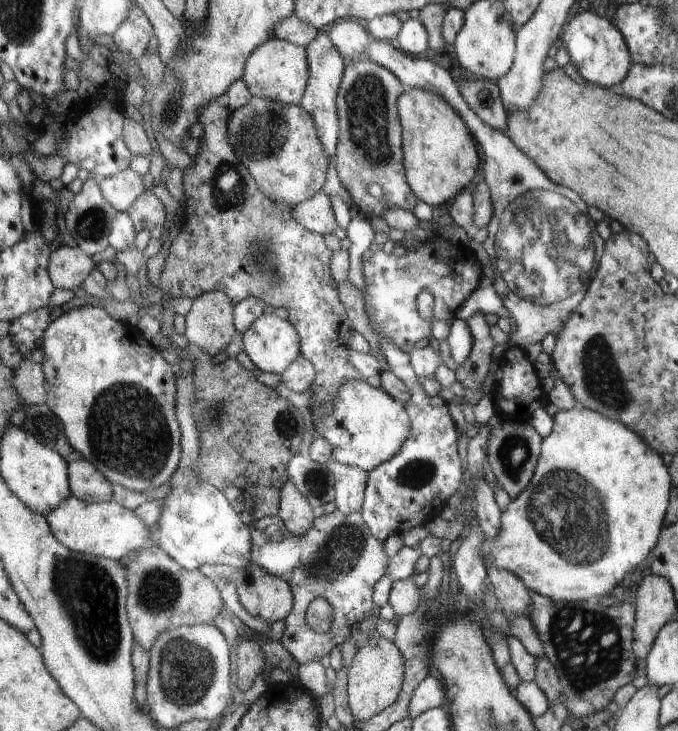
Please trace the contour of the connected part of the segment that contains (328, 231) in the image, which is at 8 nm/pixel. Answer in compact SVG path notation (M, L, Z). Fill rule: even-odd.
M324 193L298 204L294 208L294 216L309 232L316 232L321 236L332 235L337 229L331 198Z

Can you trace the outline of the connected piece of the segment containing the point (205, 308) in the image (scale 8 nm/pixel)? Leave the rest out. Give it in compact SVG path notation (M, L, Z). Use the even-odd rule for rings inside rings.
M207 291L192 302L192 309L186 317L185 338L195 350L215 357L232 340L235 322L232 322L232 310L235 310L231 298L221 291Z

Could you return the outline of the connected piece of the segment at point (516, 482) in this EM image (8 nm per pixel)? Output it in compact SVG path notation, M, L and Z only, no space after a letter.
M498 412L486 424L489 429L487 457L496 481L506 495L514 500L530 485L539 455L541 454L541 435L530 425L512 423L502 418Z

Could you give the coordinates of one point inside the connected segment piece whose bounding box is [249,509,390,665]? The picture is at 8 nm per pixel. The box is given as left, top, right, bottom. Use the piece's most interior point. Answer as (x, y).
(340, 561)

